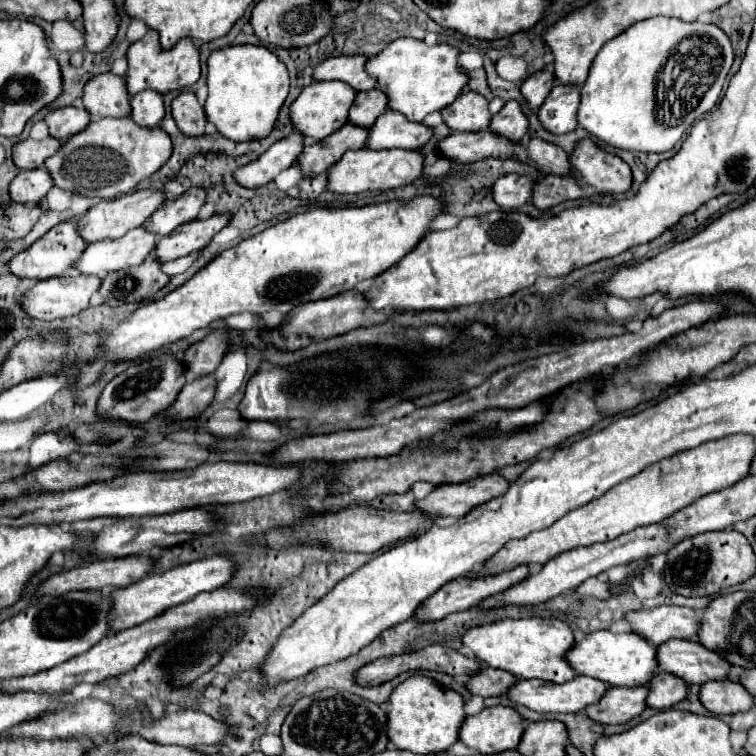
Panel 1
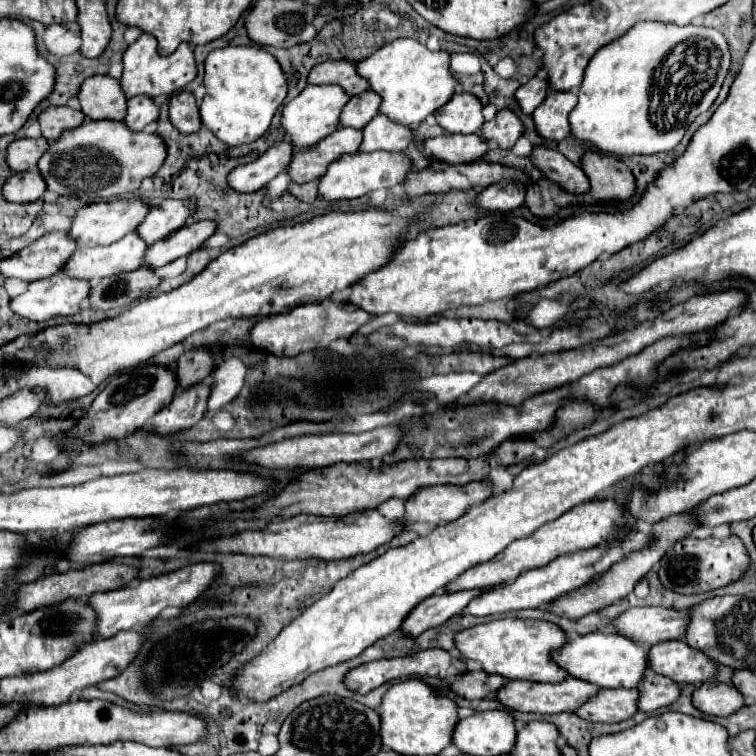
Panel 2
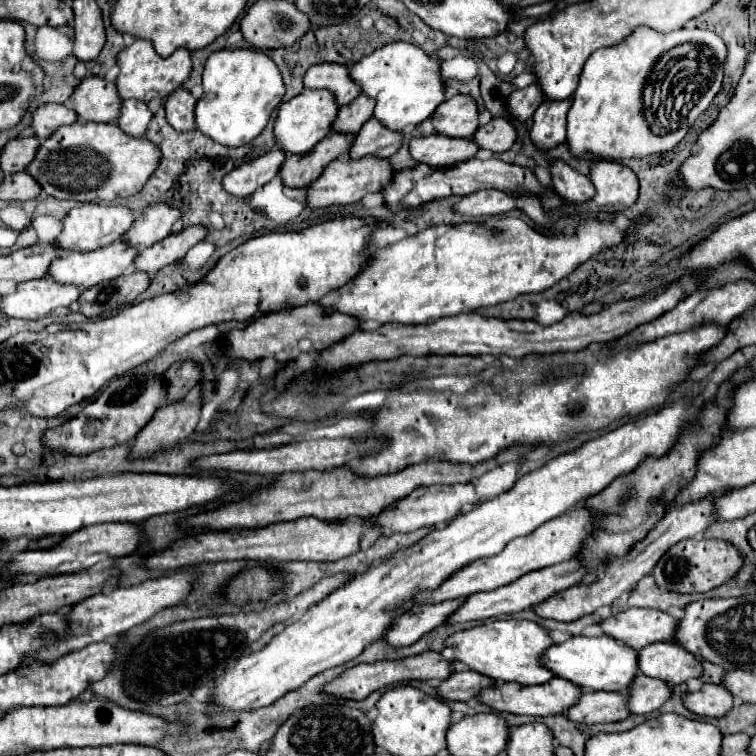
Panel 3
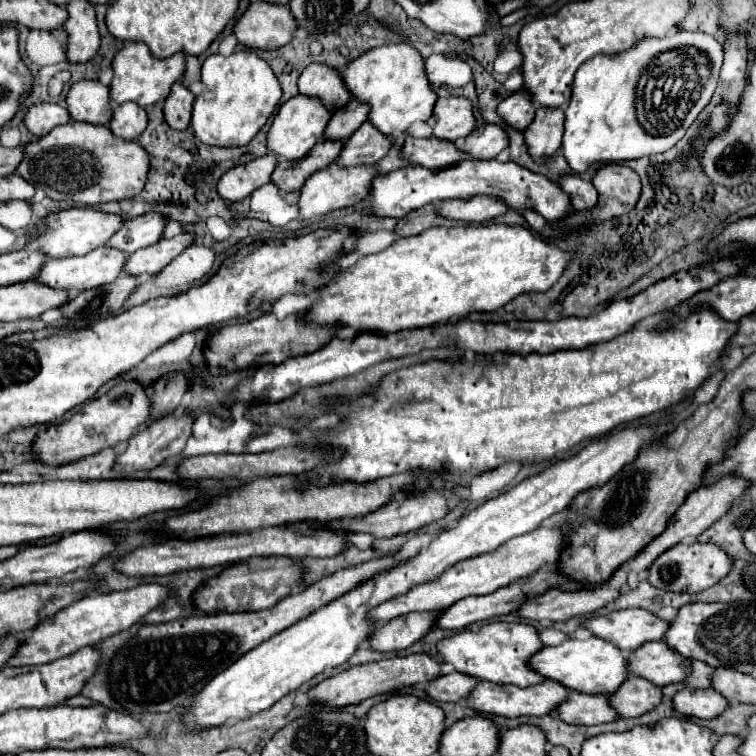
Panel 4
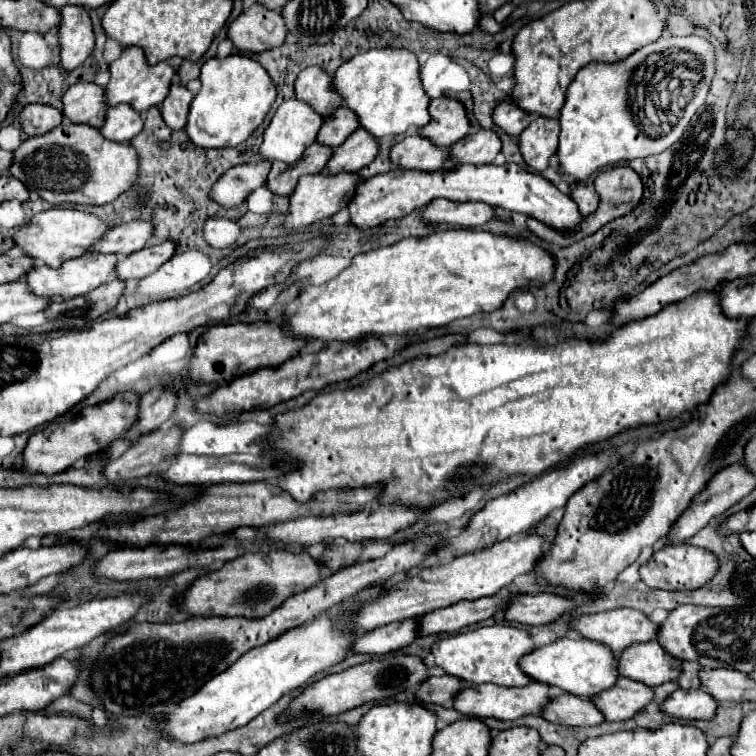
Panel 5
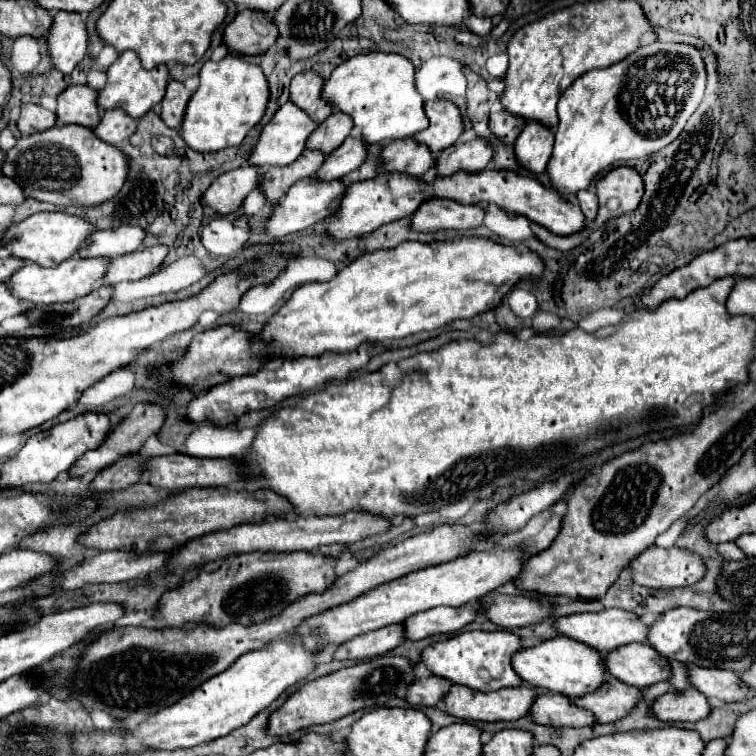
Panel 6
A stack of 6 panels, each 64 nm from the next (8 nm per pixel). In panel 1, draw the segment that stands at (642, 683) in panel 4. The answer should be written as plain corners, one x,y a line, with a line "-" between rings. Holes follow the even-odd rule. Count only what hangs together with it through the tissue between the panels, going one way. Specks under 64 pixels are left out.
656,672
656,676
650,680
650,694
648,694
648,706
650,708
670,708
684,700
688,694
688,684
680,680
678,676
672,676
670,672

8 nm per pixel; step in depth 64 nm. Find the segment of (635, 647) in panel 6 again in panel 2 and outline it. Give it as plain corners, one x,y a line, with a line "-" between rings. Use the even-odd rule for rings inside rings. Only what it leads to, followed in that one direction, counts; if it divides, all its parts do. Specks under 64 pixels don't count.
668,640
652,646
648,652
648,668
680,684
708,682
718,674
718,664
708,660
704,652
688,648
684,640

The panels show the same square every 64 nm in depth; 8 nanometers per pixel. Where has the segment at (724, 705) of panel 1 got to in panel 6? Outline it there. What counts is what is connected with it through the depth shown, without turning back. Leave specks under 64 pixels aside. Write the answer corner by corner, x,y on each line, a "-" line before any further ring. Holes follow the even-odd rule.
688,688
684,692
668,692
660,696
654,702
652,712
662,722
698,722
706,718
712,708
702,692
696,692
696,688

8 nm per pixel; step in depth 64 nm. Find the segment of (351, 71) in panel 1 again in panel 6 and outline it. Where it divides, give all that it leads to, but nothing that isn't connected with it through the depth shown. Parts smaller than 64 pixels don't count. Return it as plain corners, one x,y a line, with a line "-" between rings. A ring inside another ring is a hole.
314,70
296,74
290,84
290,102
300,106
316,122
324,122
332,114
332,108
328,108
328,104
320,100
322,86
324,78

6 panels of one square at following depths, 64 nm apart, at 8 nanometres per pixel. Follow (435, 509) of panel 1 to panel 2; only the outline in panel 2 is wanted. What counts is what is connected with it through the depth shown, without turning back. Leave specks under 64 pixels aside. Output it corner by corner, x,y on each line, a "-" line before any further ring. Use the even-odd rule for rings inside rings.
488,480
468,482
464,486
444,484
422,488
418,494
406,500
406,514
402,518
404,524
414,522
432,522
440,520
452,522
464,516
470,506
476,506
492,496
492,486

